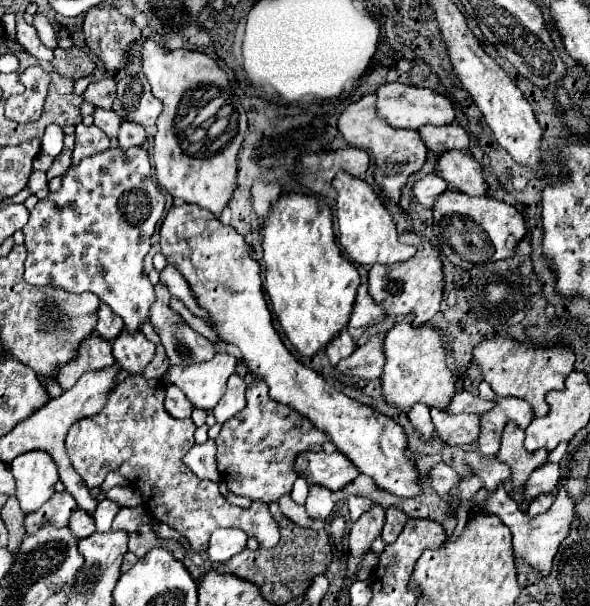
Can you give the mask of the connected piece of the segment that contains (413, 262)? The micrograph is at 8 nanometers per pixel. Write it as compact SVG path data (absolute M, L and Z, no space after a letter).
M404 232L400 234L400 242L410 242L418 248L418 252L400 264L394 266L372 266L368 276L368 292L372 294L374 302L380 304L388 316L406 316L414 312L414 324L422 326L430 318L434 318L440 310L442 294L444 294L444 272L440 250L422 234Z

